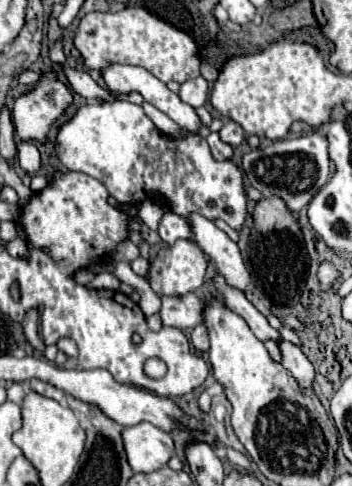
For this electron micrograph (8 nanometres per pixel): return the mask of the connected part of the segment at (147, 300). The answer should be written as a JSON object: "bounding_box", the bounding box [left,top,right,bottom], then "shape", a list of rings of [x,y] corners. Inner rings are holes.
{"bounding_box":[137,290,161,314],"shape":[[[137,290],[137,294],[141,296],[141,310],[143,314],[155,314],[159,312],[161,300],[153,290]]]}

